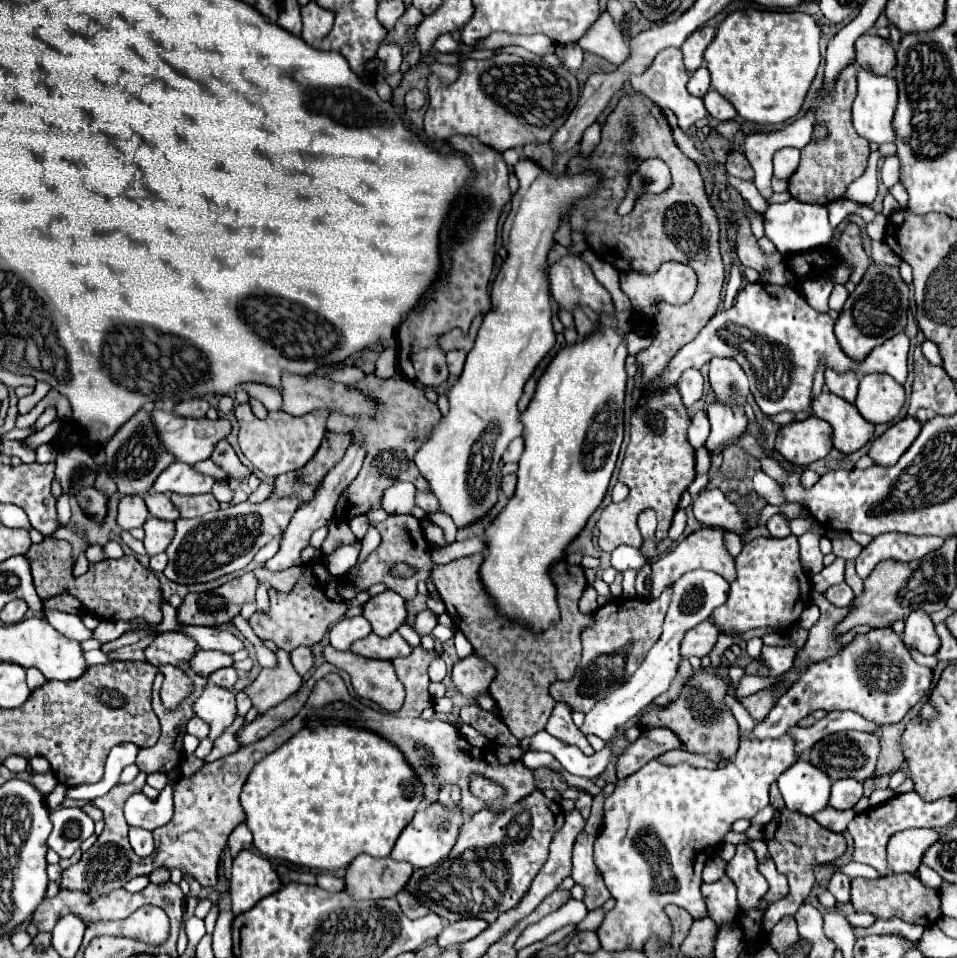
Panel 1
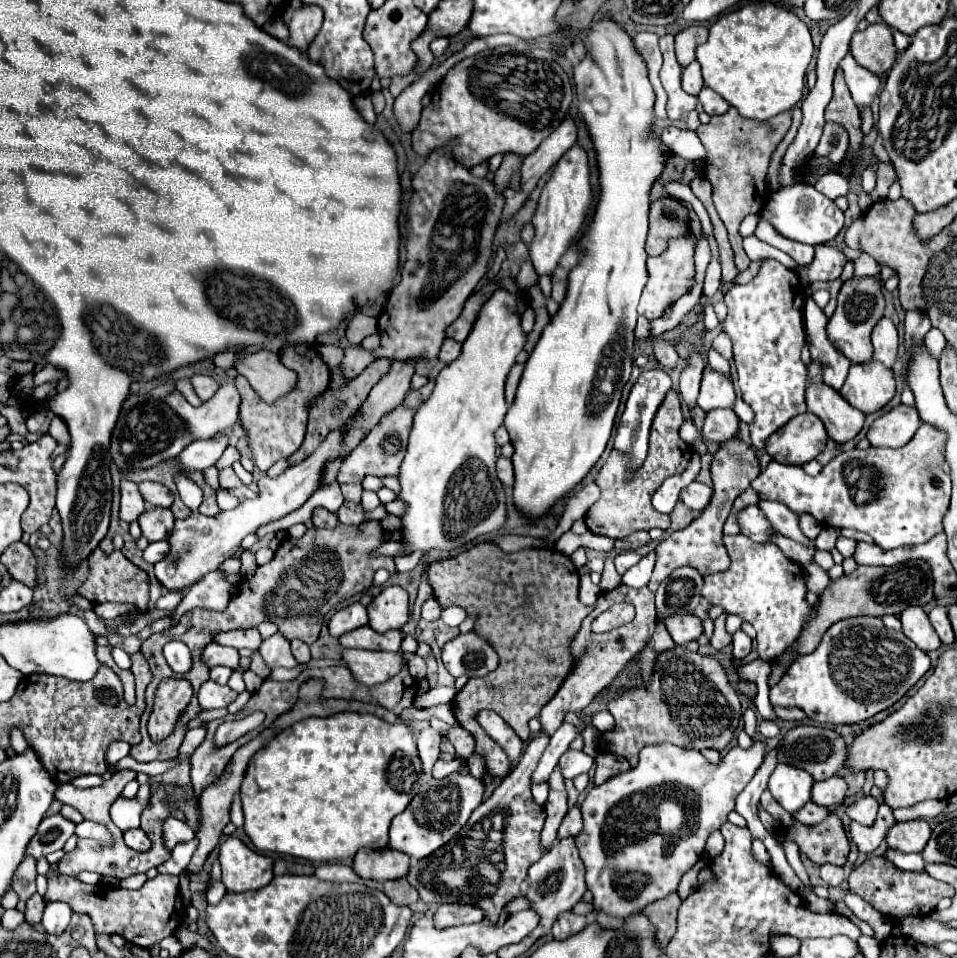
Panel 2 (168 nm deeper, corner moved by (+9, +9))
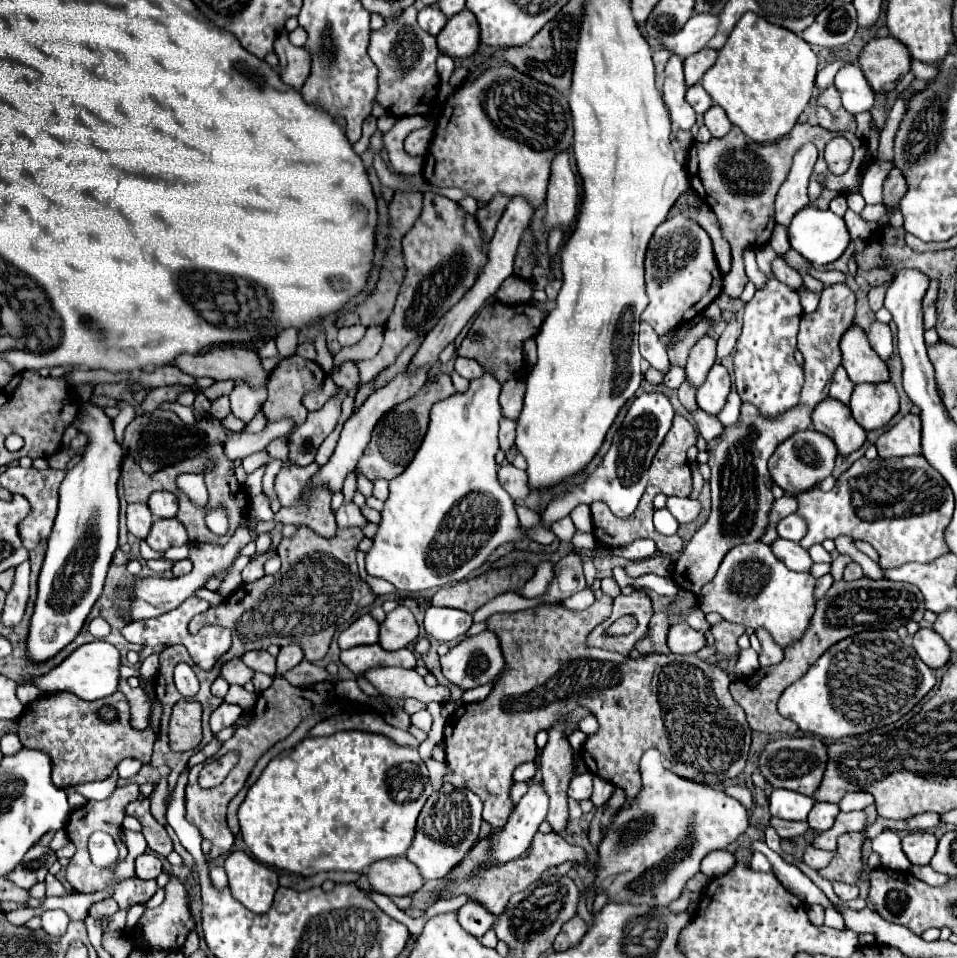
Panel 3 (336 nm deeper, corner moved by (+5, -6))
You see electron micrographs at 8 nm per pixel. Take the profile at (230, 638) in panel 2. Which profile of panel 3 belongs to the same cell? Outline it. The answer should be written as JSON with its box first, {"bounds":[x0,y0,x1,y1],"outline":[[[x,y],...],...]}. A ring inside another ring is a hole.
{"bounds":[242,650,276,676],"outline":[[[254,650],[254,652],[246,652],[242,656],[242,662],[246,666],[250,666],[256,672],[264,672],[268,676],[276,674],[276,660],[274,656],[268,654],[268,650]]]}

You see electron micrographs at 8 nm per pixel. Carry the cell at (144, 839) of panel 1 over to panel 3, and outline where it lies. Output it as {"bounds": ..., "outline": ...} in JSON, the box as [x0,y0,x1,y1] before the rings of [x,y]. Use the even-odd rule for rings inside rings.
{"bounds":[136,852,162,878],"outline":[[[144,852],[142,856],[136,858],[136,876],[138,878],[158,878],[158,874],[162,872],[162,860],[152,854],[152,852]]]}

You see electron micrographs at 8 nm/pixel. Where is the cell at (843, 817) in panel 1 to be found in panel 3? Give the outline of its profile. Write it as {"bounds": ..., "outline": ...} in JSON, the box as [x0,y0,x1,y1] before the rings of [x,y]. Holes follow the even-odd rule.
{"bounds":[770,818,810,838],"outline":[[[772,818],[770,824],[776,828],[776,832],[780,834],[780,838],[796,838],[796,836],[804,836],[804,834],[810,832],[810,826],[806,822],[794,824],[794,822],[786,822],[786,820]]]}

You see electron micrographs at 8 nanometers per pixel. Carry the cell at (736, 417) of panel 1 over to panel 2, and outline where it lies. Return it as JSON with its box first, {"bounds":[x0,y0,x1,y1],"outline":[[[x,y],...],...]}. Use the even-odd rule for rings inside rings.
{"bounds":[698,365,736,411],"outline":[[[708,365],[704,369],[700,395],[698,395],[698,405],[704,411],[710,411],[710,409],[720,409],[720,407],[732,407],[734,399],[736,399],[736,393],[732,389],[730,377],[714,371]]]}

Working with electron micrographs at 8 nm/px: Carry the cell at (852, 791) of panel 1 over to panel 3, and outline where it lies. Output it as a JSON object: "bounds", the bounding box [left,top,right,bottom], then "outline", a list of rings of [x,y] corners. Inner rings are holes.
{"bounds":[808,802,840,832],"outline":[[[814,802],[814,808],[810,810],[810,816],[808,816],[808,824],[810,824],[810,828],[824,832],[824,830],[832,828],[832,824],[834,824],[838,812],[840,812],[838,804]]]}

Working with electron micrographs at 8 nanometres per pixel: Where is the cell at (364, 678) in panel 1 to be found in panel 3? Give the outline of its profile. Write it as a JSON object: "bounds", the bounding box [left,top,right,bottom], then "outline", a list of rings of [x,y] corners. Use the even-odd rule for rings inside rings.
{"bounds":[364,668,450,704],"outline":[[[372,668],[364,672],[364,678],[386,698],[416,698],[424,704],[436,700],[444,704],[450,694],[446,686],[428,688],[416,670]]]}

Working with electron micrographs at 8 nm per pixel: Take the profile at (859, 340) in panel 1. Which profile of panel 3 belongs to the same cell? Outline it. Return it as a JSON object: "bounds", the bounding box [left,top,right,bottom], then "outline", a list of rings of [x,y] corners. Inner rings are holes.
{"bounds":[840,324,888,384],"outline":[[[856,324],[844,332],[840,340],[840,350],[842,350],[842,366],[846,368],[854,384],[888,380],[888,366],[872,350],[870,342],[866,340],[866,332]]]}

